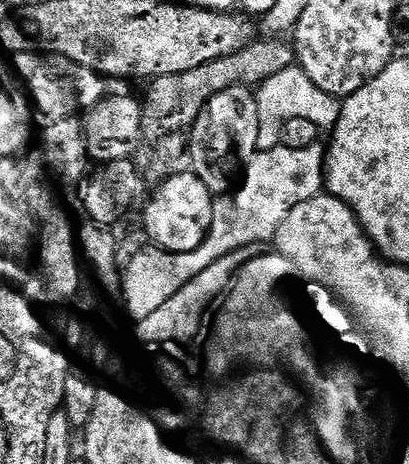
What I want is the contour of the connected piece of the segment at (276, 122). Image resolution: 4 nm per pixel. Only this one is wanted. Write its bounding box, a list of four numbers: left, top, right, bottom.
[256,65,342,151]

